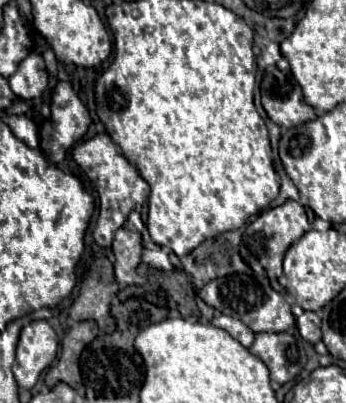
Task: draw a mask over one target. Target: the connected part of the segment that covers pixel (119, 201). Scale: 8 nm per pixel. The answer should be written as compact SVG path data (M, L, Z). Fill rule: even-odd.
M97 133L93 139L87 139L72 150L75 163L85 171L85 175L93 181L101 203L99 203L99 219L93 229L93 239L101 247L111 247L113 235L123 223L127 221L131 209L135 209L137 203L145 203L149 197L149 185L143 181L143 177L137 173L137 169L121 155L119 147L111 141L109 135Z

